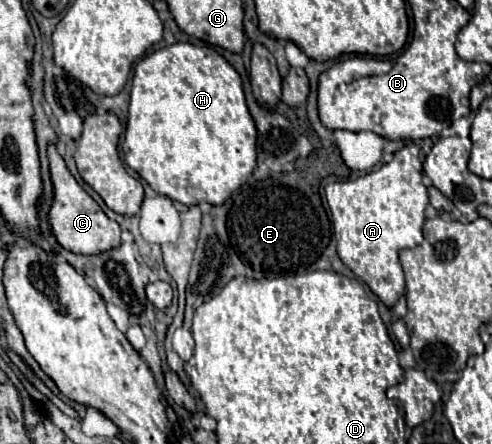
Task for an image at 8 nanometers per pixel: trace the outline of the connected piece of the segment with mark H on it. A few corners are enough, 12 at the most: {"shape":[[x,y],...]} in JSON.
{"shape":[[177,42],[134,67],[125,162],[181,204],[255,170],[241,76]]}

